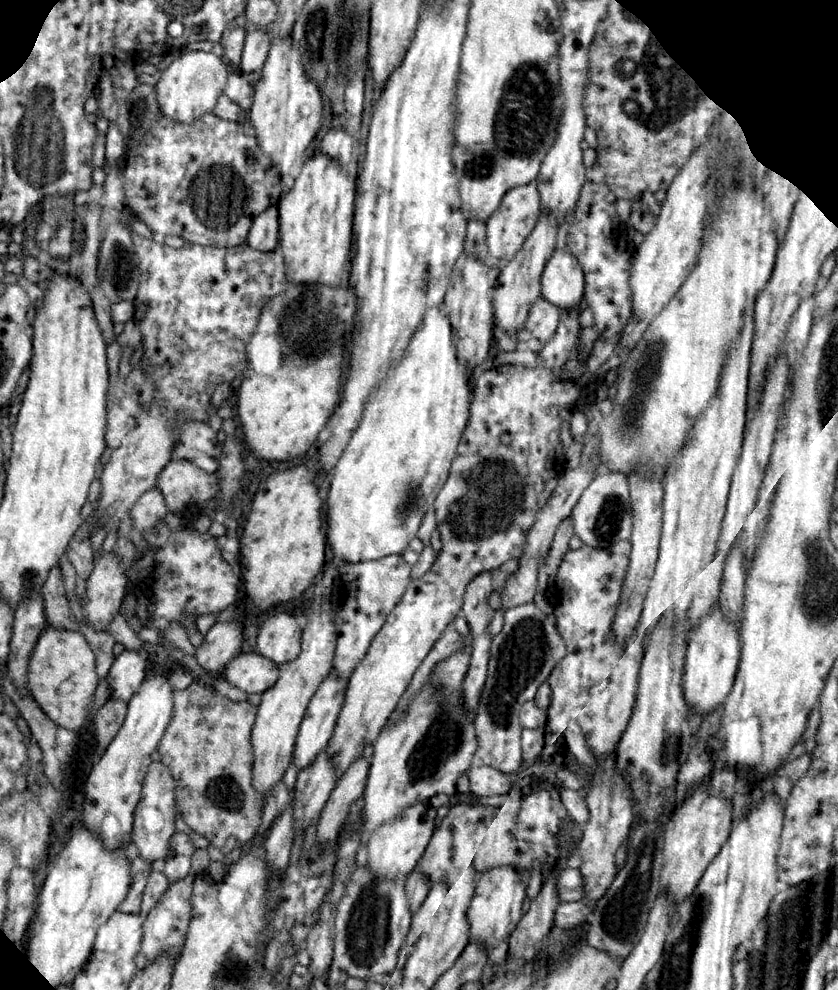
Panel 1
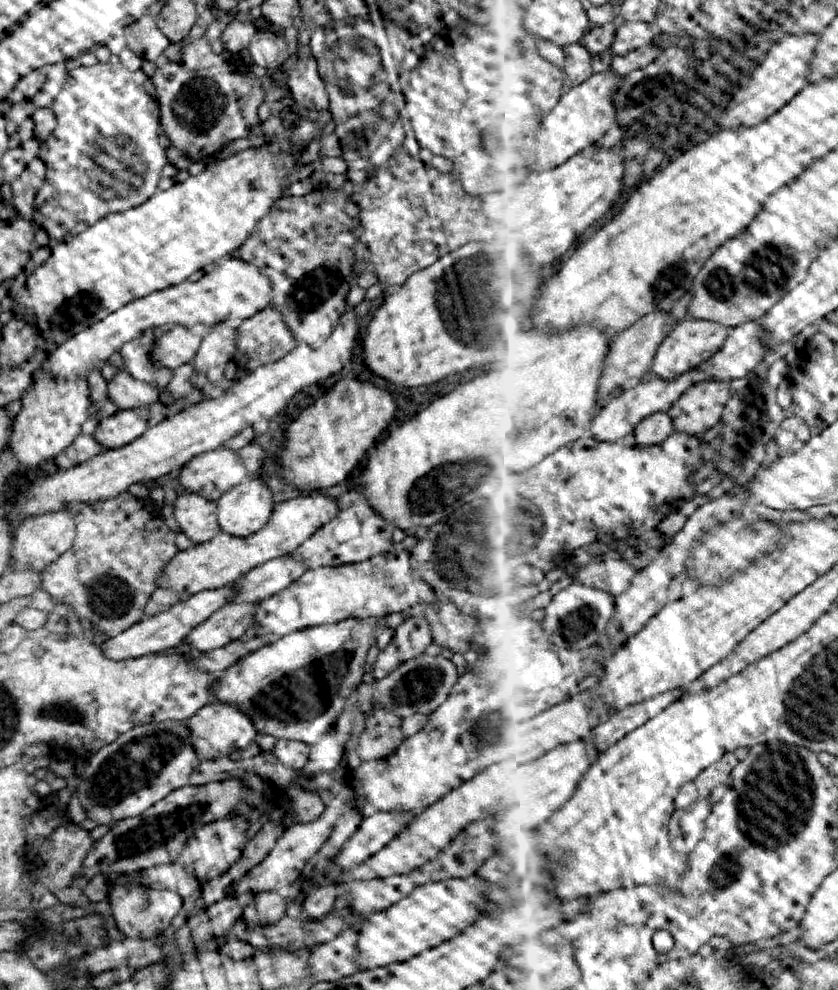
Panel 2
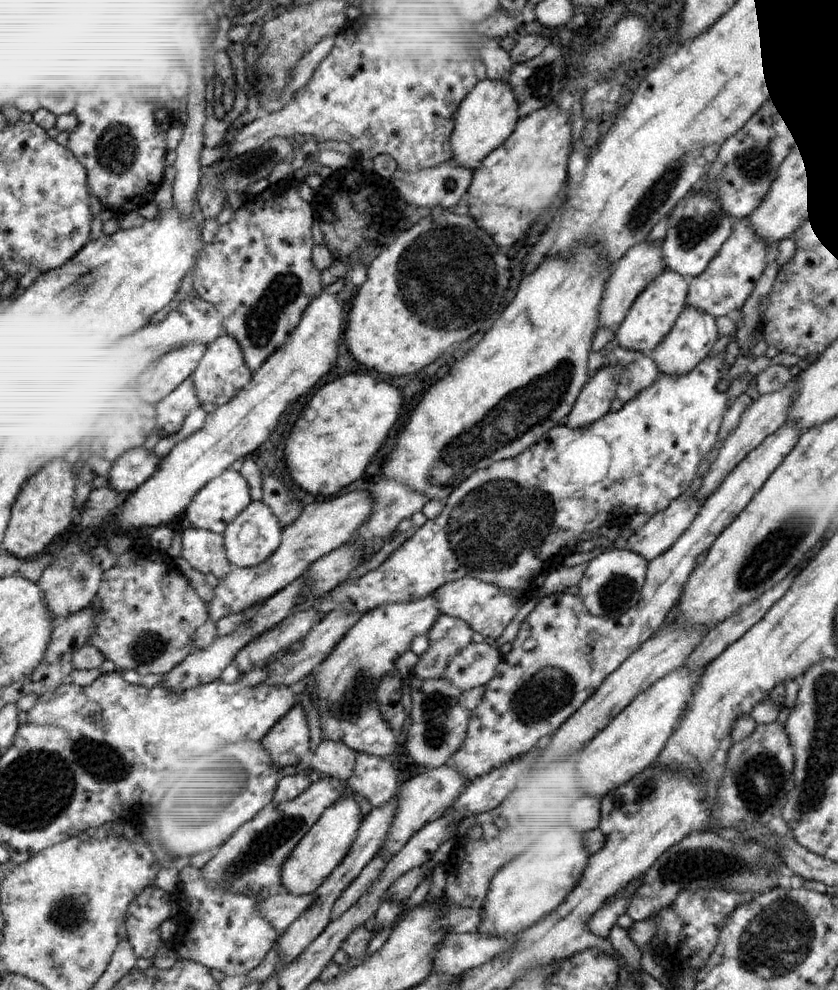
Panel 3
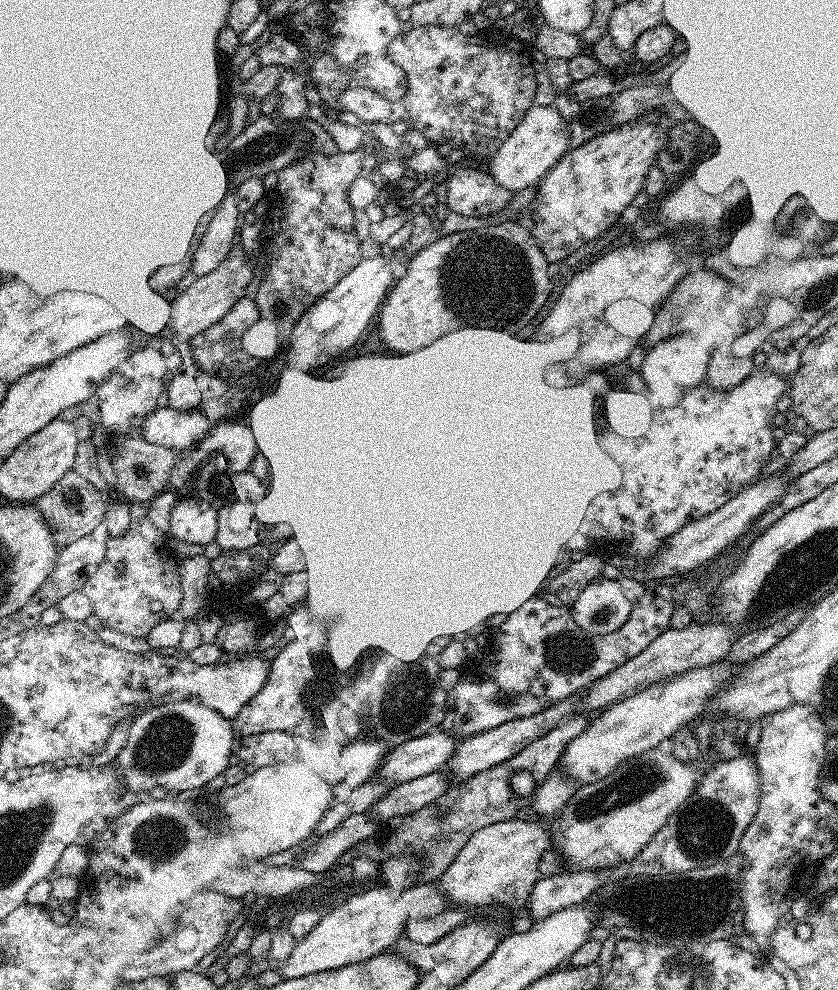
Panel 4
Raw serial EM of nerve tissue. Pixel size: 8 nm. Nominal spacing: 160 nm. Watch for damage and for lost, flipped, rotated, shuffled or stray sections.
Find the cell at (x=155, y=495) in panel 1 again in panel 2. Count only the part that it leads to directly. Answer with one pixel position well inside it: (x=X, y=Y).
(x=219, y=347)

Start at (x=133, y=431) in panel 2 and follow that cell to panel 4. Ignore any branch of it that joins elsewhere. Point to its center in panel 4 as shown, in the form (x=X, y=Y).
(x=184, y=431)

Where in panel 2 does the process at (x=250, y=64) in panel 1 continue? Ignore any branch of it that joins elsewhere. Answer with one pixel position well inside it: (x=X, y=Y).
(x=632, y=36)

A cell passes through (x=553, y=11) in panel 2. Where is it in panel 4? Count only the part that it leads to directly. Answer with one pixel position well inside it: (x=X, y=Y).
(x=568, y=4)

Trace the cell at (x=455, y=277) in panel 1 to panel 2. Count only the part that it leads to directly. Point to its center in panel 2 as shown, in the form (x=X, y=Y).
(x=634, y=349)

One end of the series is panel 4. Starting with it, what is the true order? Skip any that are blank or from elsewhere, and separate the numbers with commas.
4, 3, 2, 1

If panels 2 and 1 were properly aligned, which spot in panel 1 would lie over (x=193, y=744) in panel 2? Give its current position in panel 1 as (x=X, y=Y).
(x=403, y=840)

